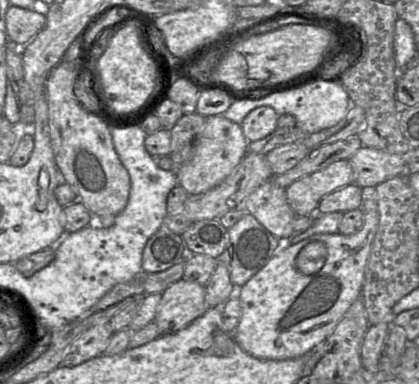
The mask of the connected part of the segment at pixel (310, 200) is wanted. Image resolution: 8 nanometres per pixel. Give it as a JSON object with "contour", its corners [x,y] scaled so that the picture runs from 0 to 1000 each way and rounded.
{"contour":[[[809,417],[702,471],[683,490],[683,513],[709,563],[749,560],[771,513],[842,477],[845,451],[835,419]]]}

